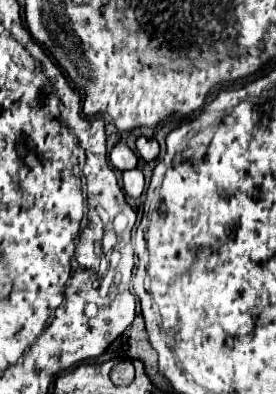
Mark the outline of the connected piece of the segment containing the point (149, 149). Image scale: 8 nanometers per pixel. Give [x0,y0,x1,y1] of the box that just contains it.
[136,137,160,161]

